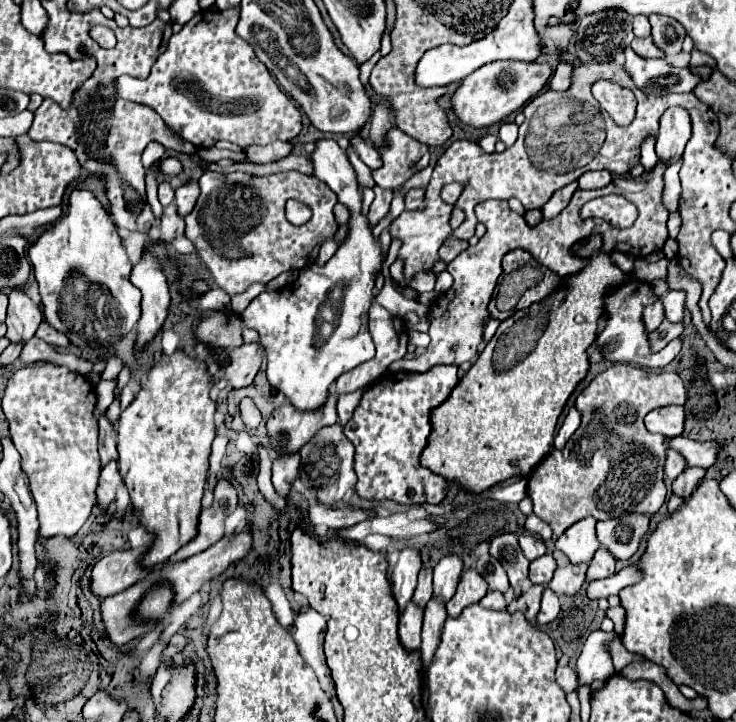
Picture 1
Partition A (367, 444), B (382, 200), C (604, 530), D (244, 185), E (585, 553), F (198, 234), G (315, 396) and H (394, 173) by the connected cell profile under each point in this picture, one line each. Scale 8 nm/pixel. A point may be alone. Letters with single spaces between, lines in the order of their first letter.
A
B
C
D F
E
G
H

